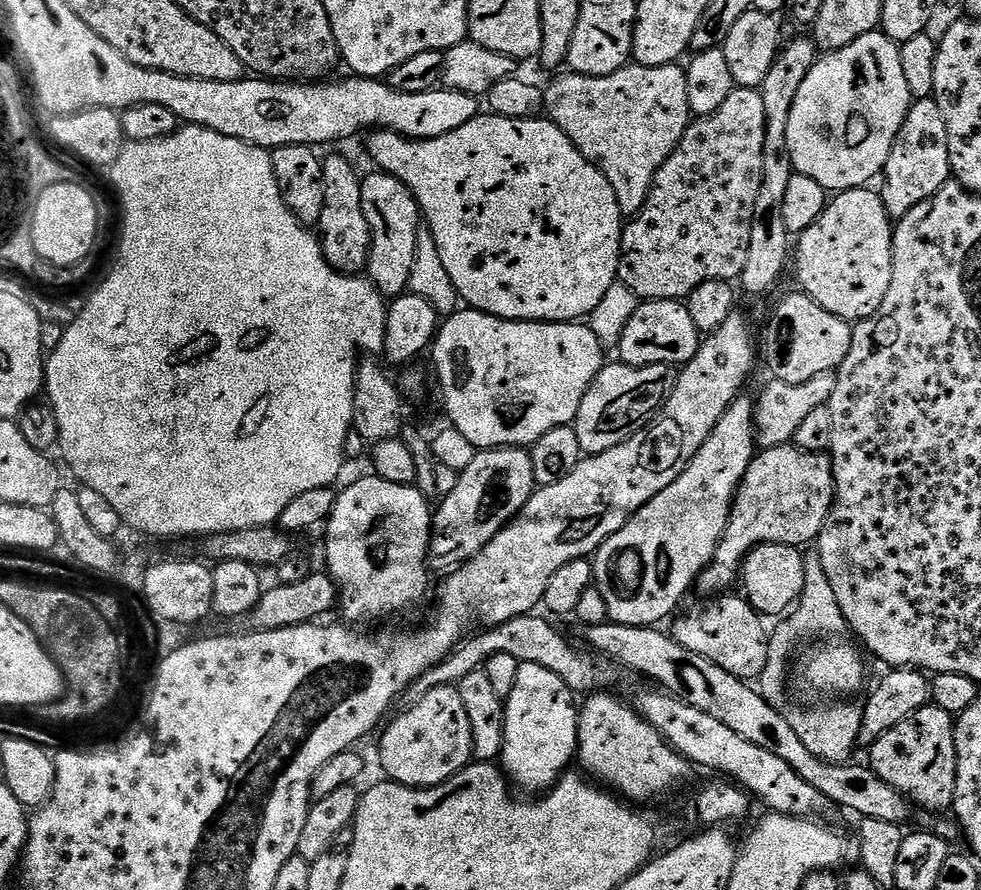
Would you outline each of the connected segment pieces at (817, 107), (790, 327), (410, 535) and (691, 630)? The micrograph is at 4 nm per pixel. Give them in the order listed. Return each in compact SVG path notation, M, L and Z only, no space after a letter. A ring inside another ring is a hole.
M883 31L871 32L858 38L858 42L850 42L850 46L846 46L842 50L821 55L817 59L816 65L810 70L810 74L806 74L806 82L802 82L802 86L798 86L798 98L794 98L794 110L790 110L790 126L786 126L786 146L793 169L796 172L806 174L806 178L814 178L814 182L818 182L818 186L825 188L829 194L871 185L873 183L871 180L875 176L877 179L883 173L886 158L890 158L890 150L894 146L894 138L898 138L898 130L902 130L902 122L913 103L910 86L906 86L906 77L902 74L900 45L895 44L890 37L885 36Z
M796 290L772 312L768 325L764 328L762 340L762 360L768 363L771 375L782 382L801 384L817 374L835 372L841 362L850 354L853 325L847 320L822 310L818 302Z
M369 474L356 480L336 498L334 510L328 516L327 571L342 593L343 619L352 626L376 624L387 616L396 616L428 596L428 544L432 541L433 509L430 501L410 484L386 482L381 476Z
M721 595L719 598L708 602L705 608L698 609L693 616L682 617L673 628L670 628L670 635L683 648L690 650L694 654L702 654L702 658L710 658L710 662L714 662L714 666L722 666L722 670L734 674L734 678L756 682L759 681L762 670L766 670L770 632L767 627L764 629L765 617L748 605L748 601L743 595L732 595Z

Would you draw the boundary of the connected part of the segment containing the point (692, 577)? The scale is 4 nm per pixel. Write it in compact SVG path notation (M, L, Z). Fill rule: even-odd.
M742 394L728 407L726 414L722 414L718 426L714 426L710 438L706 438L702 450L694 454L682 475L670 482L662 494L650 498L650 502L635 512L622 530L602 542L594 554L592 571L595 587L599 588L602 598L606 598L611 623L650 628L659 625L659 620L666 619L679 606L680 599L694 588L700 573L714 558L714 550L718 550L718 542L732 513L732 500L757 451L756 406Z

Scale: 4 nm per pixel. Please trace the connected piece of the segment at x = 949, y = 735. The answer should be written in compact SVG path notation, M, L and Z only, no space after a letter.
M935 706L922 707L870 745L870 766L878 778L898 789L915 807L917 804L928 812L947 813L956 789L955 729L953 713Z

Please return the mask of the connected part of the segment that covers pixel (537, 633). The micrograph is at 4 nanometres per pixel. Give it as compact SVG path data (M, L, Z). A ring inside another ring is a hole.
M529 614L510 618L510 622L502 622L498 626L487 630L477 631L467 639L456 645L442 662L434 665L426 674L422 674L412 685L404 691L402 704L410 708L422 702L430 690L438 690L438 686L458 686L466 674L474 674L485 667L488 660L498 654L510 654L518 663L546 666L546 670L558 674L562 682L573 694L596 694L601 690L612 690L620 680L622 669L614 660L607 659L591 651L576 652L576 648L551 624L551 619L543 620L540 614Z

